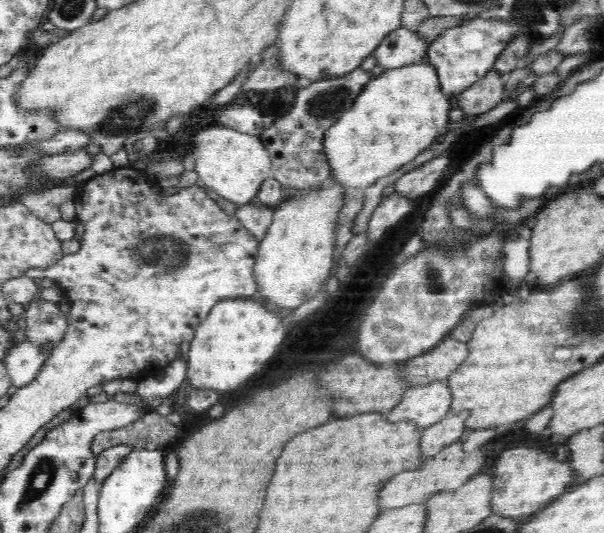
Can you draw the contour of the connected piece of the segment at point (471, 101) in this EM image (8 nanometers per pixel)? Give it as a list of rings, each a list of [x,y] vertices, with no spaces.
[[[490,70],[458,95],[458,107],[464,109],[466,115],[487,113],[504,99],[505,79],[506,75],[498,70]]]

